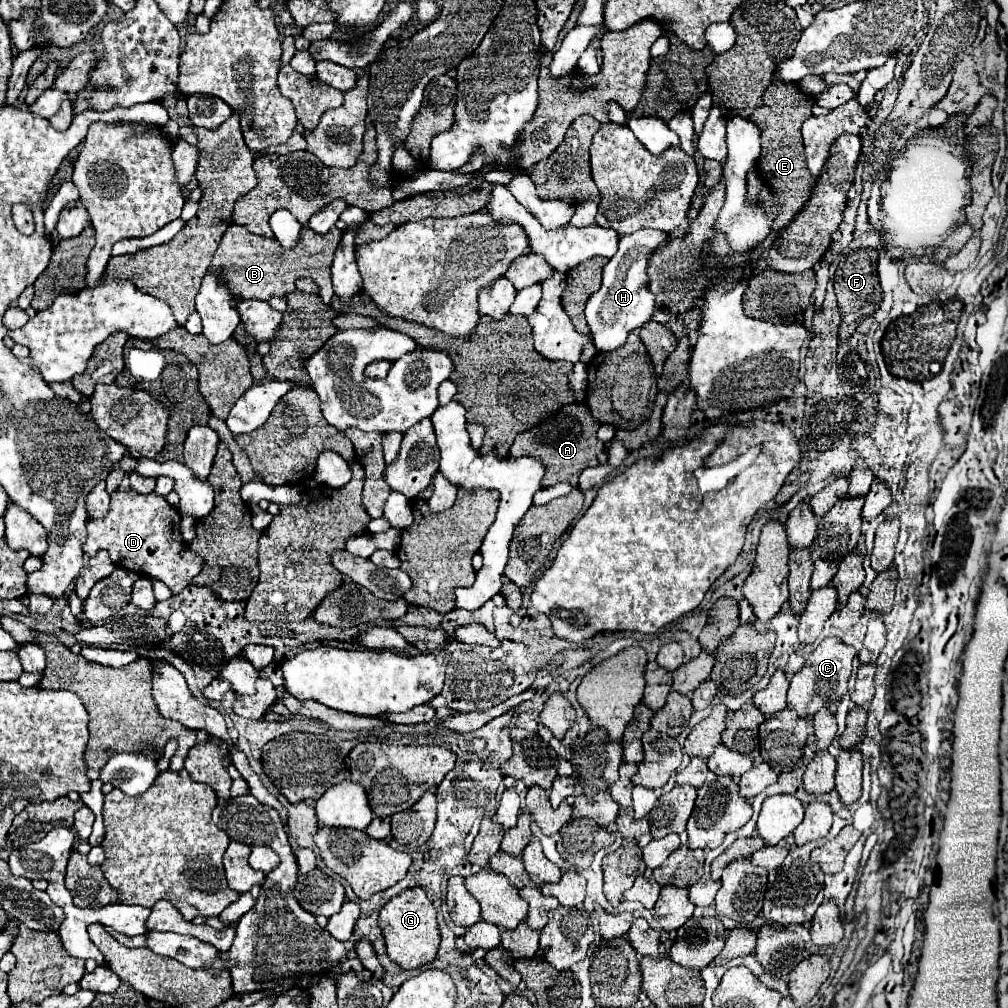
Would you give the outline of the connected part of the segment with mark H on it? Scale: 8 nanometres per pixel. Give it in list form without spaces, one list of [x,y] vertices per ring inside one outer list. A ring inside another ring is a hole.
[[[637,231],[619,237],[619,249],[603,269],[603,283],[597,293],[593,293],[585,307],[587,325],[591,337],[599,351],[613,351],[621,347],[629,331],[643,327],[655,311],[655,295],[647,289],[647,265],[653,251],[669,239],[663,231]]]

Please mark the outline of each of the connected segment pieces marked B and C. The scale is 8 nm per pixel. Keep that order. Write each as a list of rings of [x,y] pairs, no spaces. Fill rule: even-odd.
[[[231,223],[219,243],[219,249],[215,251],[211,269],[223,269],[223,283],[231,289],[231,295],[235,301],[239,299],[261,299],[267,301],[273,295],[285,297],[287,293],[295,291],[295,279],[299,277],[311,277],[321,287],[321,299],[325,303],[333,297],[333,285],[331,285],[331,263],[333,253],[341,241],[341,231],[337,227],[331,227],[329,233],[319,235],[305,227],[301,233],[301,241],[293,249],[285,249],[279,245],[277,239],[267,239],[249,233],[245,227]]]
[[[825,637],[819,647],[807,657],[801,671],[797,671],[791,679],[791,687],[787,693],[787,705],[795,709],[801,717],[813,717],[821,707],[831,707],[841,701],[847,693],[847,681],[851,677],[851,663],[855,657],[855,649],[845,645],[837,637]]]

